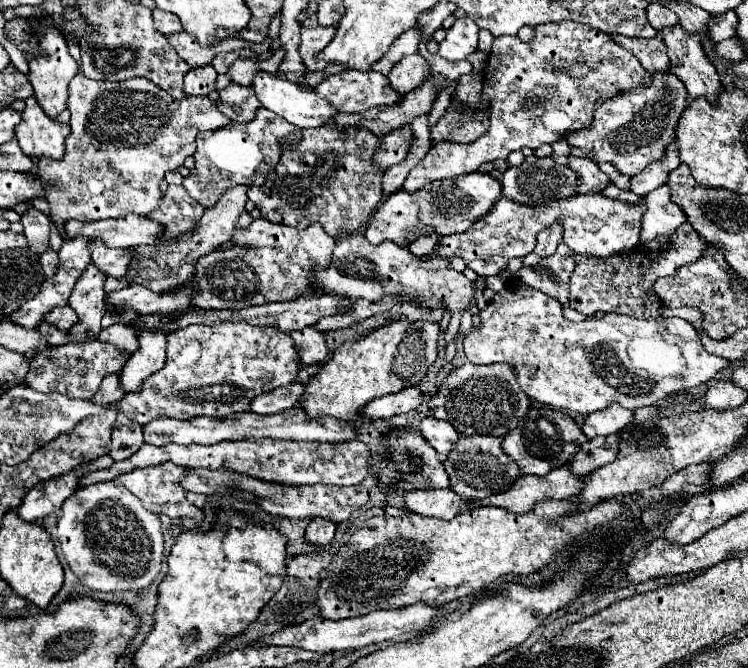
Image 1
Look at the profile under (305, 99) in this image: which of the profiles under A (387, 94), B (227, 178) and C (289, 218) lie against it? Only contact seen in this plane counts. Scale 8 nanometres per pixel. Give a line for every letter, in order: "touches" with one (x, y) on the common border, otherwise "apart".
A: touches (327, 100)
B: touches (282, 117)
C: touches (317, 126)

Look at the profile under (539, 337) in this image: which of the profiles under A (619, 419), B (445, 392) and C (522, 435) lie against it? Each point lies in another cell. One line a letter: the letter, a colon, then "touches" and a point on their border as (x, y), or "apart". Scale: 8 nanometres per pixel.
A: touches (608, 406)
B: touches (509, 366)
C: touches (552, 407)

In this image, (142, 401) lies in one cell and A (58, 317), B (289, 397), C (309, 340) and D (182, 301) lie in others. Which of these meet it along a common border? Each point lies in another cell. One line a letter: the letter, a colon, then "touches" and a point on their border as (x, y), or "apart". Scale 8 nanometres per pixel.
A: apart
B: touches (267, 392)
C: touches (295, 348)
D: apart

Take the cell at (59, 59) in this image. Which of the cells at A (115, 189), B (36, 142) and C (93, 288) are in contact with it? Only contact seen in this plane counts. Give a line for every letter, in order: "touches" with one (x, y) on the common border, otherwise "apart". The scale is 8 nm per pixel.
A: touches (68, 89)
B: touches (42, 108)
C: apart

